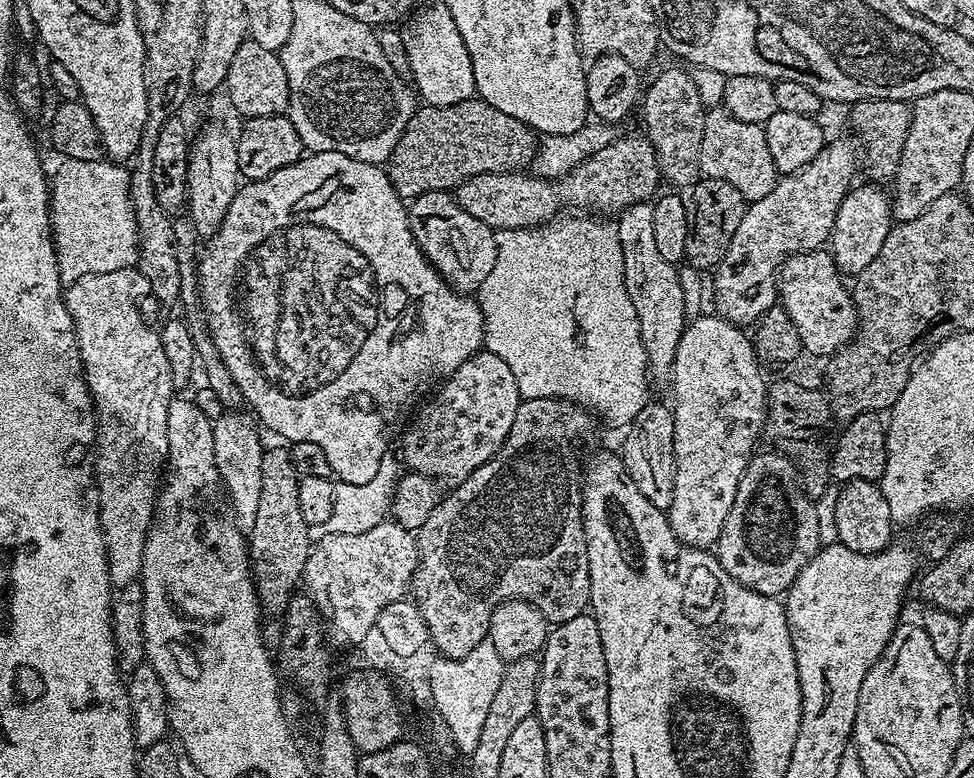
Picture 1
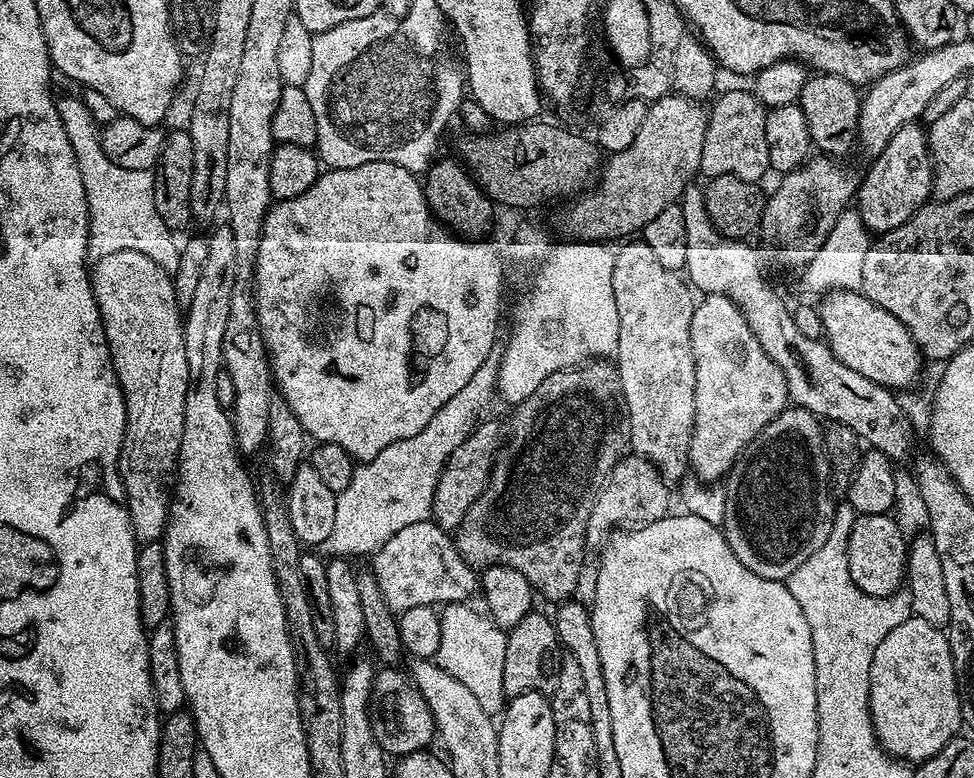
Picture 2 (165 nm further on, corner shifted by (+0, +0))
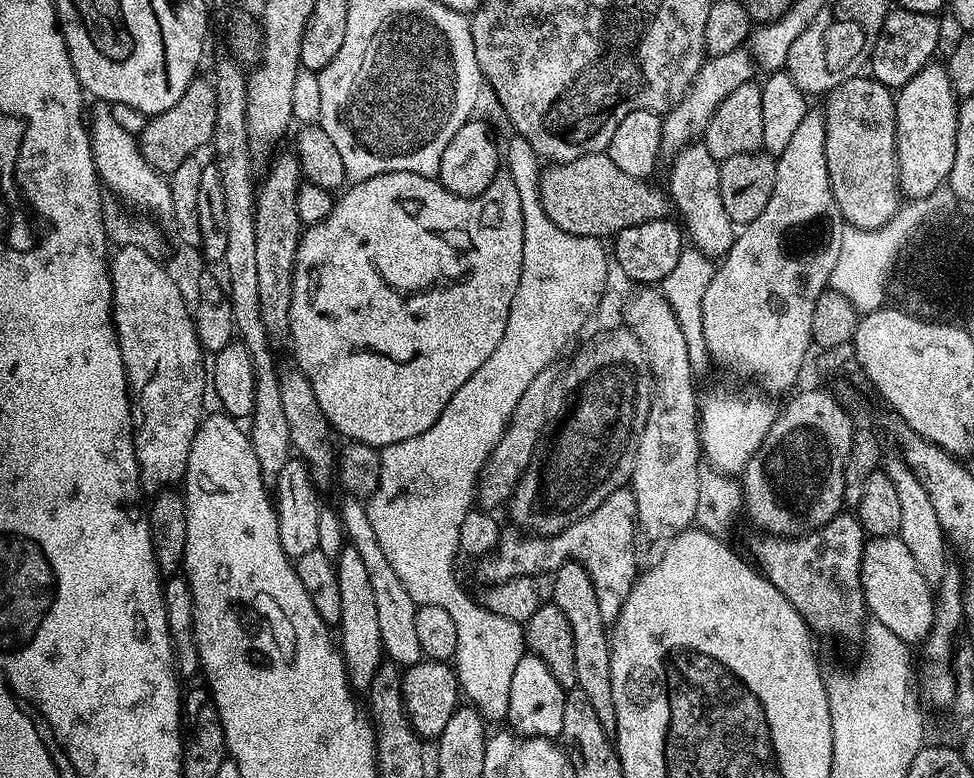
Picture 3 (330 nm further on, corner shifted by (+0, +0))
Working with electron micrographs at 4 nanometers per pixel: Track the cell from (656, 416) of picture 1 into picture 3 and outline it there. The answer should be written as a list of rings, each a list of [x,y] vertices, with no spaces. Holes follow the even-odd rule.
[[[625,486],[614,490],[598,510],[586,514],[578,522],[574,522],[566,530],[562,530],[558,535],[533,536],[510,528],[500,535],[499,544],[496,550],[487,554],[481,559],[480,570],[489,583],[500,583],[512,580],[515,577],[531,576],[540,578],[543,572],[554,574],[568,560],[576,560],[590,574],[590,582],[594,582],[594,590],[598,594],[598,610],[602,610],[602,618],[605,625],[611,626],[616,623],[618,614],[630,594],[630,590],[636,584],[638,569],[636,569],[636,552],[638,556],[638,537],[636,535],[636,499],[631,487]]]

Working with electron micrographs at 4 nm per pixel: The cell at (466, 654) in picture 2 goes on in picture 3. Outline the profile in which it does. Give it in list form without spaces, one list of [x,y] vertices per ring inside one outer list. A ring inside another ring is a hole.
[[[512,138],[512,141],[508,144],[508,149],[506,147],[503,149],[502,160],[506,165],[507,179],[514,182],[514,190],[522,202],[522,238],[524,239],[524,245],[522,246],[522,274],[518,278],[518,290],[514,290],[514,302],[510,306],[510,318],[506,318],[506,330],[502,334],[502,342],[498,342],[498,350],[494,350],[494,354],[490,354],[490,358],[486,358],[486,362],[482,362],[482,366],[478,366],[478,370],[474,370],[474,374],[461,386],[458,394],[454,394],[454,398],[450,398],[450,402],[446,402],[446,410],[442,410],[438,422],[434,422],[434,426],[430,426],[430,430],[418,434],[418,438],[406,438],[406,442],[394,442],[390,446],[379,449],[380,477],[378,478],[378,486],[374,490],[374,494],[367,497],[366,500],[370,526],[374,526],[374,535],[378,537],[378,543],[382,545],[382,551],[386,553],[386,558],[390,562],[390,566],[394,566],[394,571],[397,572],[398,578],[402,578],[402,586],[406,586],[406,591],[410,594],[410,598],[414,598],[414,602],[419,607],[441,607],[454,620],[454,624],[457,626],[457,648],[454,655],[456,681],[460,683],[460,691],[466,697],[467,703],[471,707],[479,709],[480,715],[488,722],[492,722],[492,720],[501,720],[501,722],[504,722],[508,719],[508,711],[510,710],[510,681],[514,678],[514,670],[518,667],[518,662],[526,654],[524,625],[514,622],[510,618],[502,618],[498,614],[488,611],[487,607],[480,605],[479,608],[468,597],[467,592],[460,588],[459,582],[456,581],[456,572],[452,569],[452,563],[455,562],[456,556],[458,557],[458,553],[460,552],[460,527],[462,526],[462,518],[466,518],[466,514],[473,511],[474,501],[478,496],[478,485],[481,475],[488,460],[492,456],[492,451],[500,445],[500,440],[504,437],[504,431],[506,431],[508,423],[512,420],[512,415],[518,406],[518,402],[522,402],[522,394],[526,394],[526,389],[529,388],[530,382],[534,382],[534,378],[538,378],[538,374],[542,374],[542,370],[551,368],[557,363],[555,360],[559,358],[560,351],[583,330],[584,323],[591,318],[592,311],[599,306],[600,299],[603,298],[604,291],[608,288],[608,264],[610,268],[609,253],[608,256],[604,253],[604,248],[600,245],[603,243],[597,237],[566,234],[566,230],[561,230],[559,226],[554,226],[554,222],[550,222],[550,218],[546,218],[546,210],[542,208],[542,202],[540,201],[542,160],[541,157],[536,155],[534,146],[530,146],[528,140]]]

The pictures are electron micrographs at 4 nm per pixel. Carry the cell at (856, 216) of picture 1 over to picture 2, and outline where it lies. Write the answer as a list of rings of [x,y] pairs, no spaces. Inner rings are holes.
[[[919,123],[907,124],[886,142],[886,150],[878,154],[858,184],[858,211],[869,233],[892,232],[905,224],[932,196],[934,165],[928,152],[928,134]]]

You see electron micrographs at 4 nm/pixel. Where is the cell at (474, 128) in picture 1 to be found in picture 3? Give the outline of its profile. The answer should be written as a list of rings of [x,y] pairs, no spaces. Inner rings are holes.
[[[588,152],[574,158],[574,162],[545,167],[540,174],[540,201],[542,208],[546,210],[546,218],[550,218],[550,222],[554,222],[554,226],[566,230],[566,234],[597,238],[615,237],[616,233],[626,230],[630,226],[665,219],[670,212],[670,197],[663,187],[655,188],[648,180],[630,178],[630,174],[623,172],[619,166],[614,166],[614,162],[607,152]]]

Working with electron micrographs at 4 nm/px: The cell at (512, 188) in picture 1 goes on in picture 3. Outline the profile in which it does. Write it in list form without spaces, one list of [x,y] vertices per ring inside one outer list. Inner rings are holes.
[[[744,46],[730,50],[730,54],[708,56],[698,70],[688,93],[671,110],[663,113],[661,157],[675,157],[681,148],[699,141],[703,137],[710,118],[714,118],[714,110],[718,110],[718,106],[722,106],[722,102],[730,98],[734,90],[738,90],[738,86],[753,83],[755,76],[752,75],[757,75],[757,72],[754,58]]]

